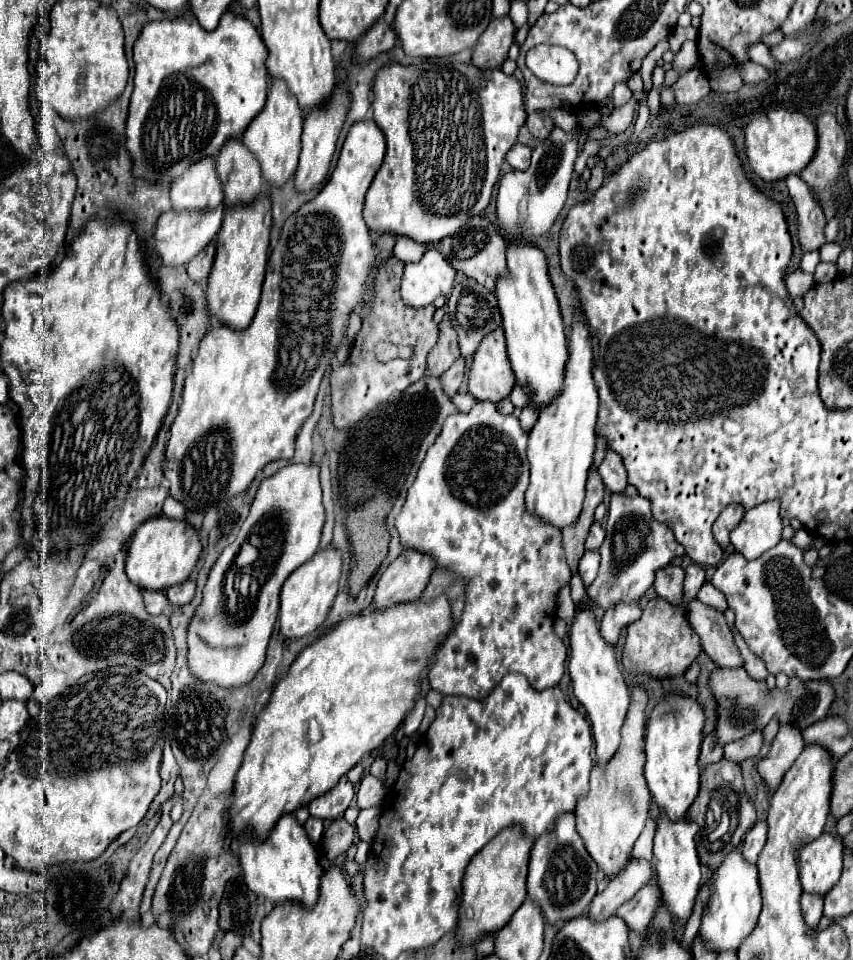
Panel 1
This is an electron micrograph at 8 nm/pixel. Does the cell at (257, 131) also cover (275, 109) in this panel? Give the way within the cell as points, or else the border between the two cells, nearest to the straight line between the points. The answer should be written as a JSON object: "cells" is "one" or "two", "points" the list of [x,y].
{"cells":"one","points":[[266,119]]}

